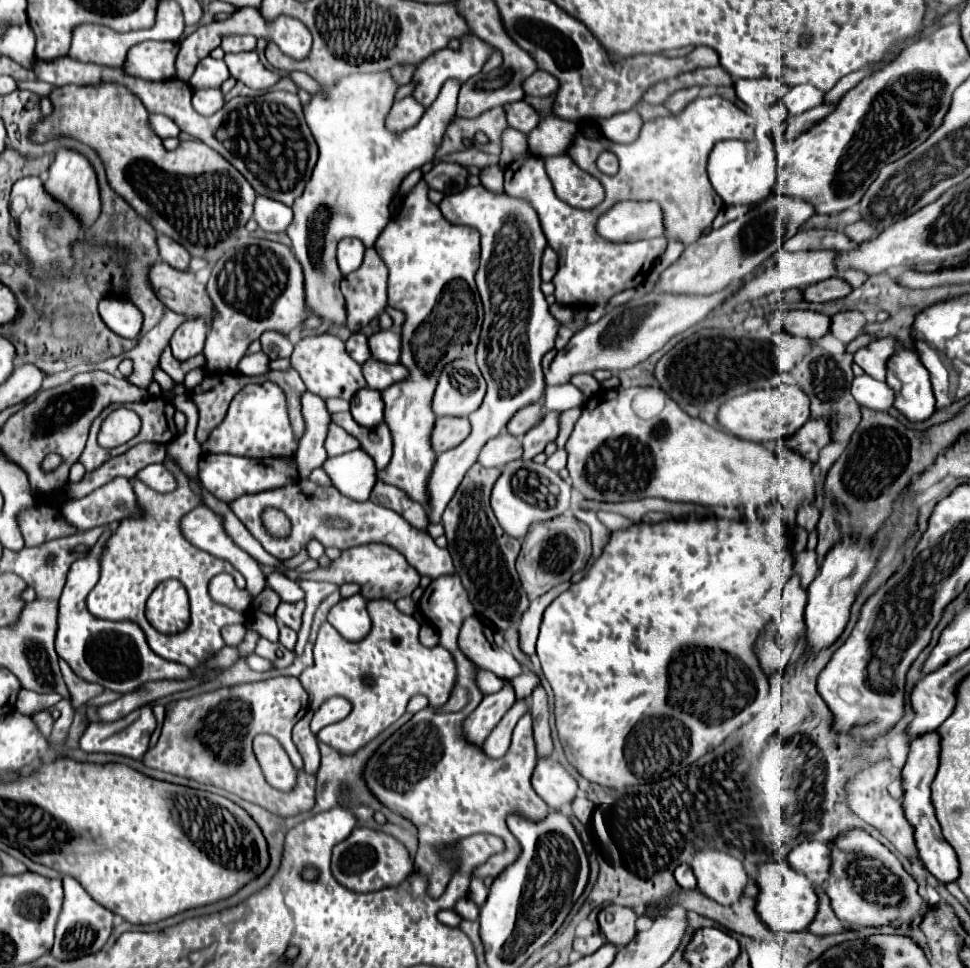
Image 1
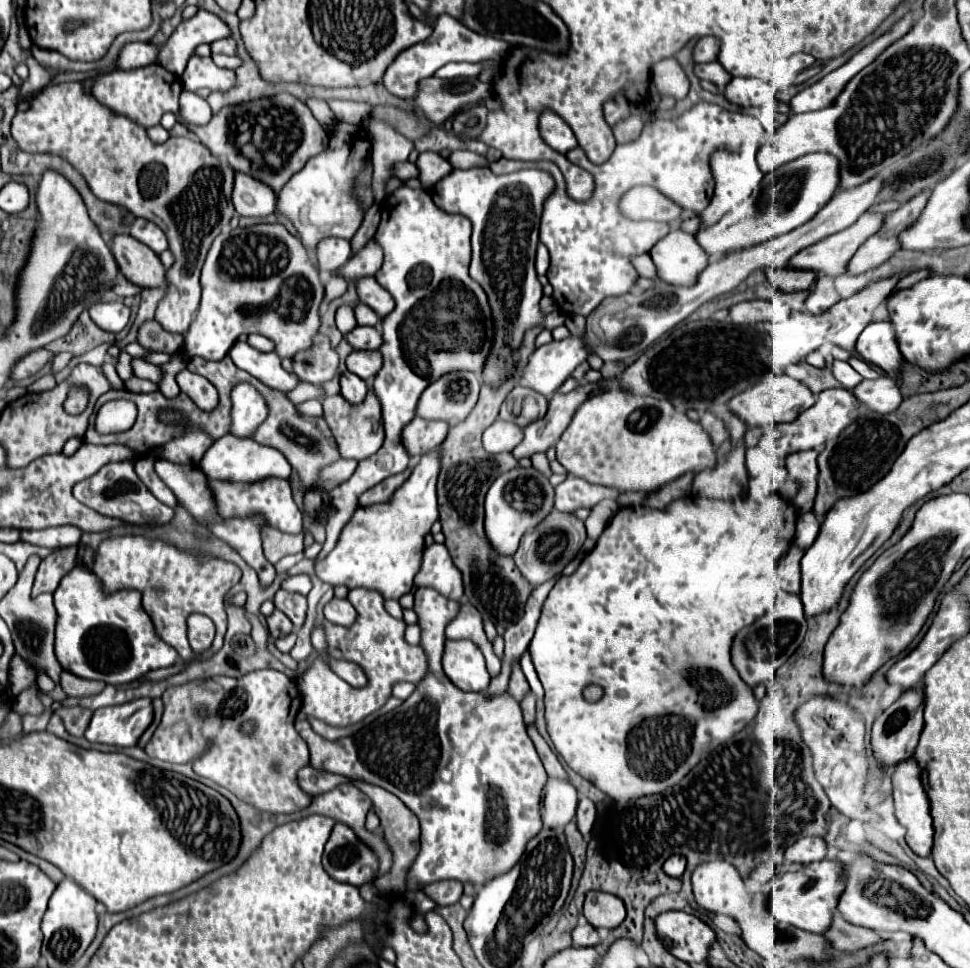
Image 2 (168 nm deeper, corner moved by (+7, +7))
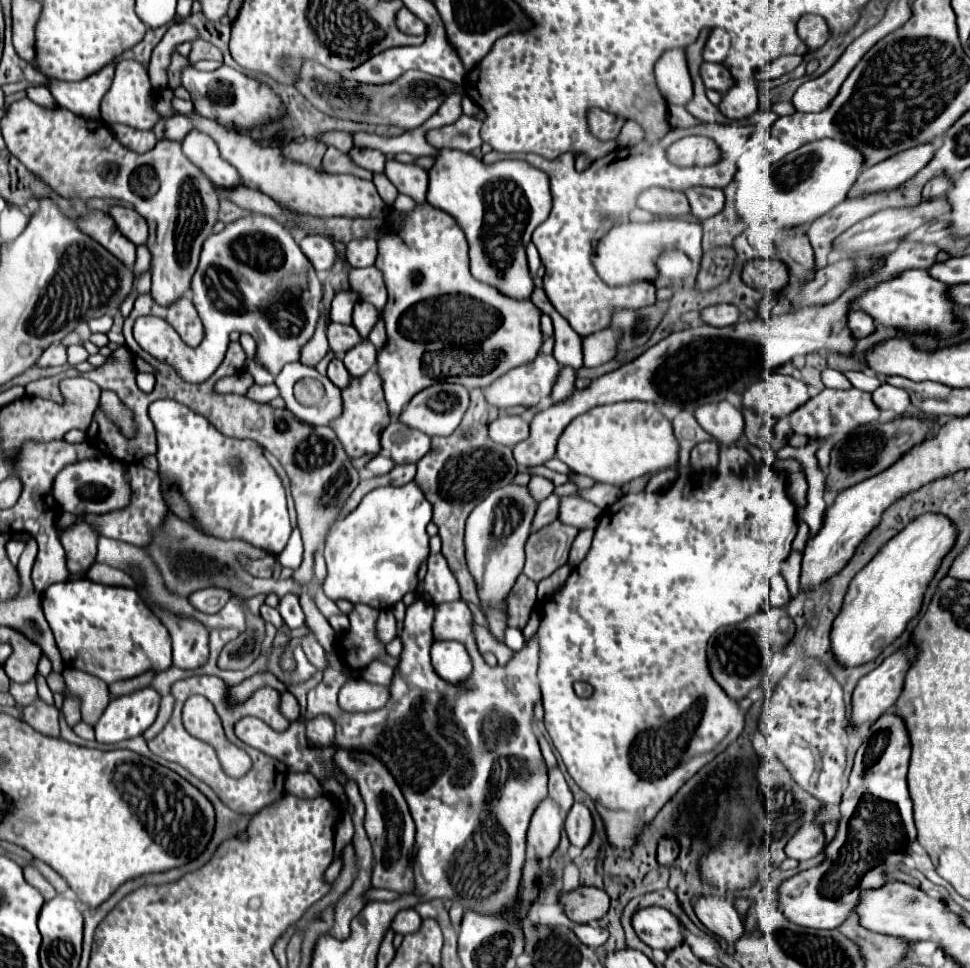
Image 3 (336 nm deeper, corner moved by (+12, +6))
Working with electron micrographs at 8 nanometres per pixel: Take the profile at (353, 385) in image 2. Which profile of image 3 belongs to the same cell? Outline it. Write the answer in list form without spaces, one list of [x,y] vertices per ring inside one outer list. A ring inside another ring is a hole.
[[[332,359],[332,361],[330,361],[330,365],[328,365],[328,379],[330,379],[336,387],[340,387],[340,389],[344,389],[344,385],[348,385],[350,373],[346,371],[346,367],[344,367],[344,363],[342,363],[340,359]]]

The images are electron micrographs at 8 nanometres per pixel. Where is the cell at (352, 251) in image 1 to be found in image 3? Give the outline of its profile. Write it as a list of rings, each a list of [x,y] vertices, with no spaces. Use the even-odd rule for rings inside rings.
[[[308,235],[300,241],[300,249],[310,259],[316,271],[328,271],[336,261],[336,249],[328,237]]]

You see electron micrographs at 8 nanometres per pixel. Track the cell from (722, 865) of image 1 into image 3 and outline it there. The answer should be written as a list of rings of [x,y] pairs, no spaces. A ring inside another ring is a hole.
[[[700,897],[694,903],[698,919],[714,935],[722,937],[726,943],[736,943],[744,935],[742,919],[738,917],[734,903],[724,897]]]

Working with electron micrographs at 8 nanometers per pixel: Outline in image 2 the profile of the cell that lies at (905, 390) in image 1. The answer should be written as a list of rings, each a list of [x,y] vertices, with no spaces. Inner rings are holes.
[[[891,322],[869,324],[861,332],[855,348],[857,348],[857,354],[865,362],[877,366],[879,370],[883,370],[895,378],[901,378],[905,358],[899,350],[899,342],[897,342]]]

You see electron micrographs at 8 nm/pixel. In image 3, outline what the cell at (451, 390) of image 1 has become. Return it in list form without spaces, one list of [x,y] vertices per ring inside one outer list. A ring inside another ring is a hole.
[[[436,383],[420,391],[418,395],[414,395],[412,401],[406,405],[406,409],[402,409],[398,421],[404,425],[410,425],[412,429],[426,433],[428,437],[436,437],[436,435],[446,437],[460,425],[468,405],[470,405],[468,389],[464,389],[462,385],[452,385],[452,383]]]

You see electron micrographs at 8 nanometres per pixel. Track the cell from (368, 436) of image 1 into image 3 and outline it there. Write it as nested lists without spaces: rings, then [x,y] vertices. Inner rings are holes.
[[[372,367],[364,377],[352,377],[348,387],[344,387],[344,391],[342,391],[342,399],[344,399],[344,411],[330,427],[334,429],[340,443],[344,445],[344,451],[350,457],[378,453],[380,451],[380,433],[386,429],[386,425],[392,421],[392,417],[388,413],[388,407],[384,401],[382,379],[380,379],[376,367]]]

